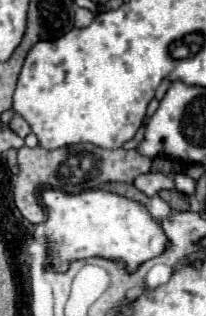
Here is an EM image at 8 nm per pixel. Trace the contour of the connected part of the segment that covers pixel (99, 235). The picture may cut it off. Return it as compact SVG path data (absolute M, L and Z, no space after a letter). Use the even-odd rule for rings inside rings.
M46 186L40 190L40 200L46 208L46 270L64 272L78 258L98 256L124 262L126 270L132 274L146 260L164 254L170 244L162 224L156 222L146 206L126 196L106 190L84 190L78 194L68 194Z

